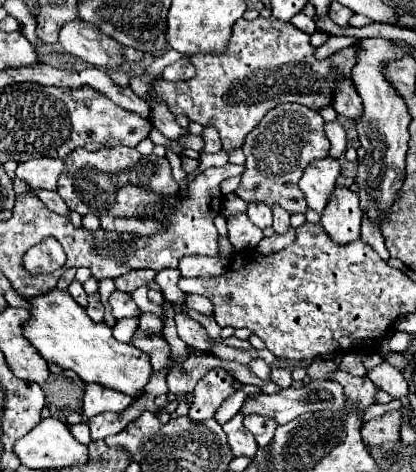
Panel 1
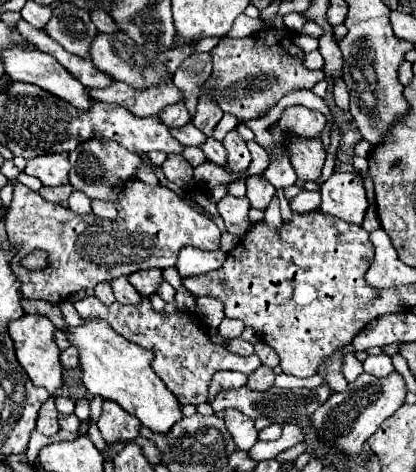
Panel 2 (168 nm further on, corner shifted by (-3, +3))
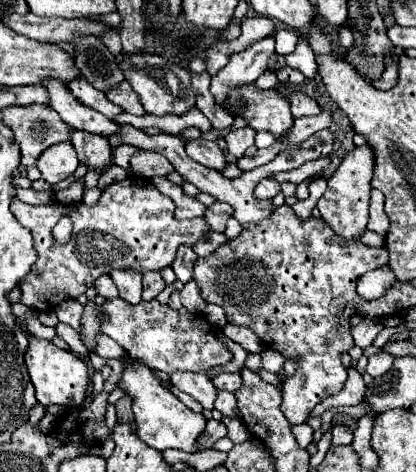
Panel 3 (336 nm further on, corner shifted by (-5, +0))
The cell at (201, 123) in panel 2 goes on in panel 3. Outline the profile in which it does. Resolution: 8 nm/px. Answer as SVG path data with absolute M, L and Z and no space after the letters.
M266 37L242 53L230 57L228 65L220 69L210 83L210 93L216 99L216 105L222 107L232 91L244 83L254 83L268 67L268 59L274 55L274 37Z

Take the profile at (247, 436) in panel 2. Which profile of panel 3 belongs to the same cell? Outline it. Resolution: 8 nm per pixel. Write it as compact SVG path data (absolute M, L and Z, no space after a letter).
M218 391L218 397L216 397L216 403L214 403L214 409L218 409L224 417L240 417L240 413L236 411L236 397L234 397L232 393Z

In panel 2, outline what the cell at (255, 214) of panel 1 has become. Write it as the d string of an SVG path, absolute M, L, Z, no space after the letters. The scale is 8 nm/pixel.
M262 174L250 176L246 180L246 188L248 188L248 194L246 196L248 196L252 208L260 208L260 210L266 210L268 208L270 200L274 198L274 192L276 192L276 188Z

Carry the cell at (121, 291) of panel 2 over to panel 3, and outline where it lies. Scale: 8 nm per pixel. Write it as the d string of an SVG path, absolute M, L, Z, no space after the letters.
M112 271L110 275L120 291L120 299L128 303L140 303L142 295L142 275L136 271Z

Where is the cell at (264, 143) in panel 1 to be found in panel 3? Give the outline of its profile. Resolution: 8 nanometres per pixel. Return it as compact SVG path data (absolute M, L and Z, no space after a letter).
M292 91L288 95L288 99L290 99L290 105L292 105L292 115L294 117L312 117L312 115L322 113L320 105L314 99L310 99L308 95L304 95L302 91Z

